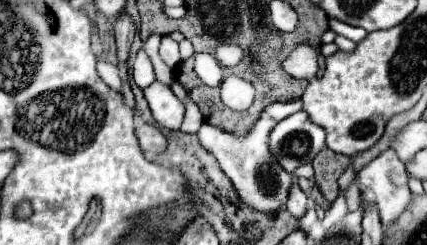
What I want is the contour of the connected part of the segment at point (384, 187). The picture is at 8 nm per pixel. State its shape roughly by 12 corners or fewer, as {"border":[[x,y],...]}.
{"border":[[393,149],[357,179],[375,193],[383,227],[411,201],[409,175]]}

